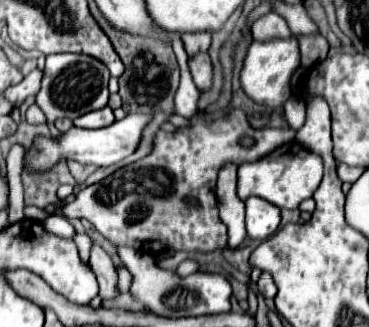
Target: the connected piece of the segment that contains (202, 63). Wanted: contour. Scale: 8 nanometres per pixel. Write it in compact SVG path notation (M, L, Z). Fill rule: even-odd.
M198 52L188 58L188 68L198 90L208 90L212 84L212 64L206 52Z

